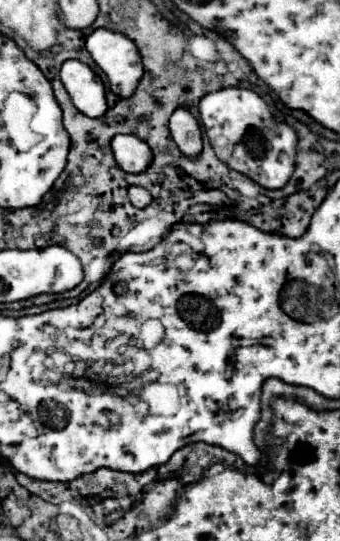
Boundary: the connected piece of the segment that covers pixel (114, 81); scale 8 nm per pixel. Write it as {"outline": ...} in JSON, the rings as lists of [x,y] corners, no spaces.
{"outline":[[[97,28],[85,38],[85,50],[107,74],[113,94],[129,98],[135,92],[143,76],[143,64],[133,40],[121,32]]]}

